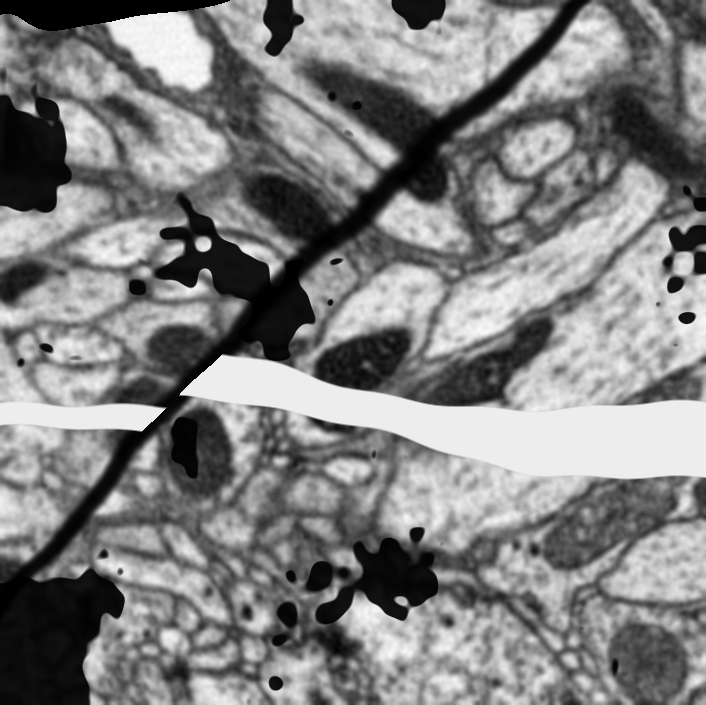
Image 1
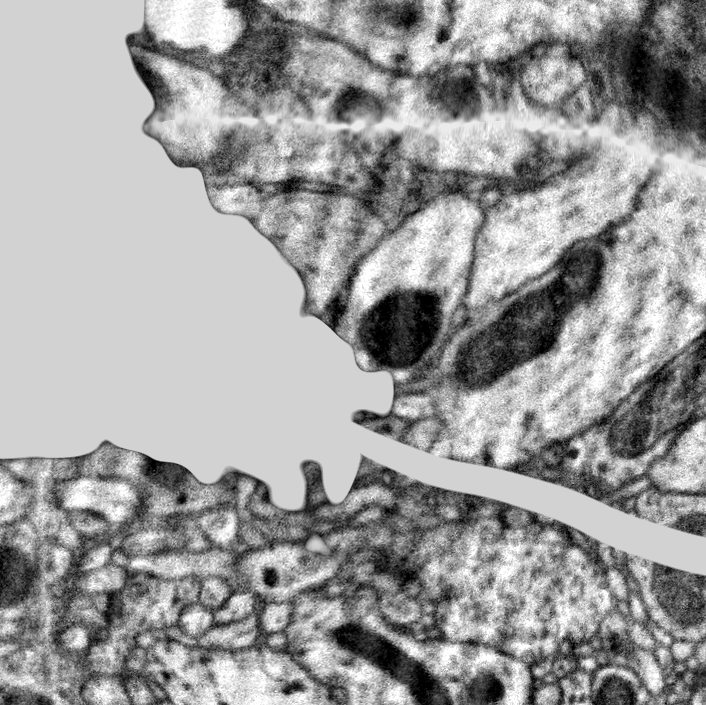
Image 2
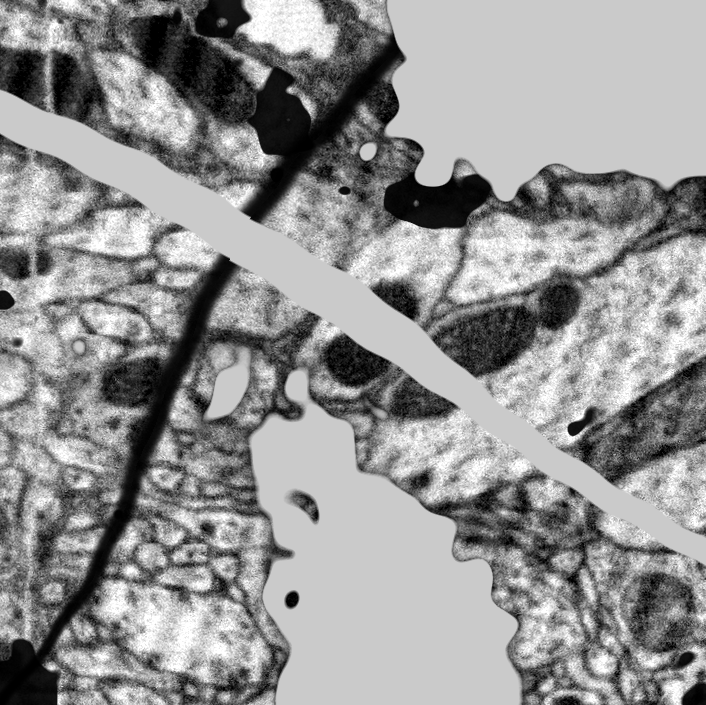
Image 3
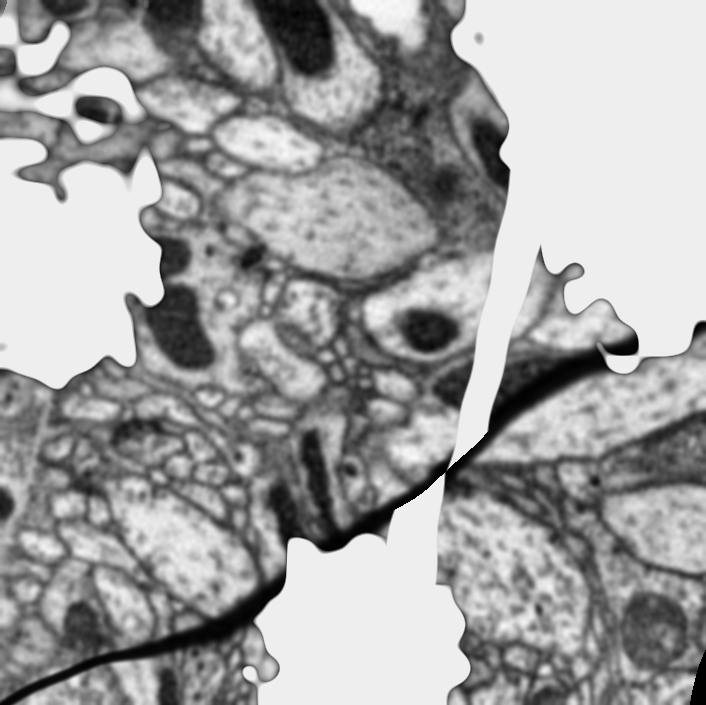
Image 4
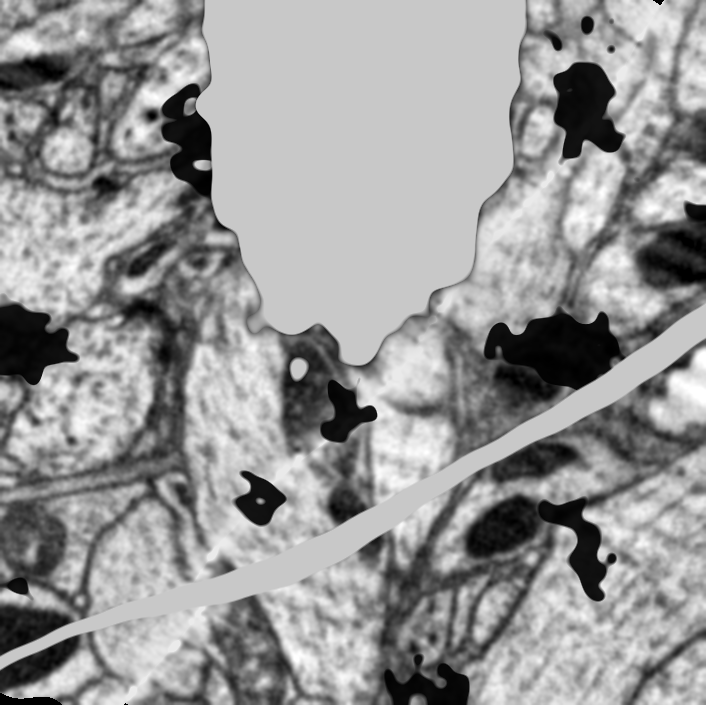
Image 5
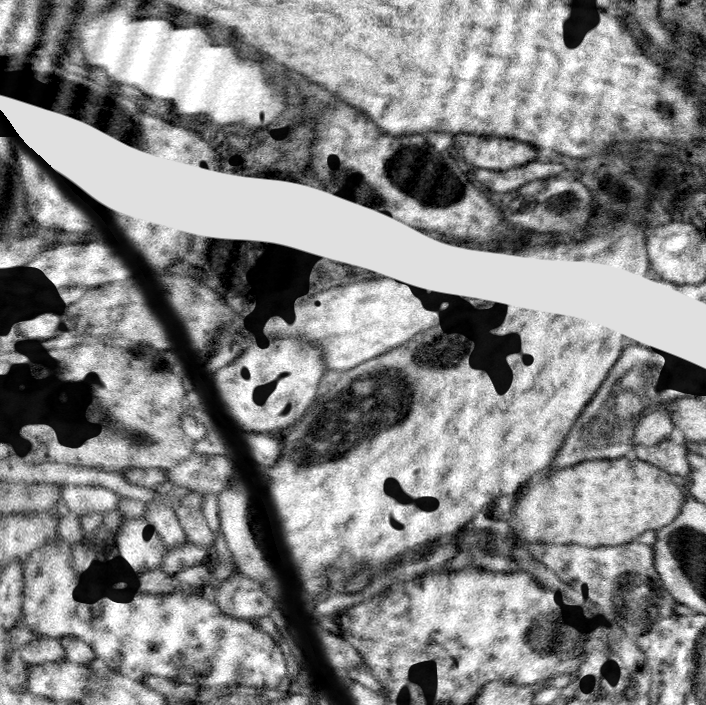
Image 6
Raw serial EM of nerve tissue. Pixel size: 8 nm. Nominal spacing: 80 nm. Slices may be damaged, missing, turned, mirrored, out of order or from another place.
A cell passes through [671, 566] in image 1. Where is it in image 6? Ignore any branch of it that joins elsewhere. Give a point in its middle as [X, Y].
[601, 505]

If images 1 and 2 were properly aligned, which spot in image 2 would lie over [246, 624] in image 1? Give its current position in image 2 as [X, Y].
[280, 591]

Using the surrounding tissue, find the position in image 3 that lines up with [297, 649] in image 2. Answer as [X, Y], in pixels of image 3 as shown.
[251, 601]

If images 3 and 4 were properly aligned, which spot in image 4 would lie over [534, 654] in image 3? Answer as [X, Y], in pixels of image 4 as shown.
[536, 632]

